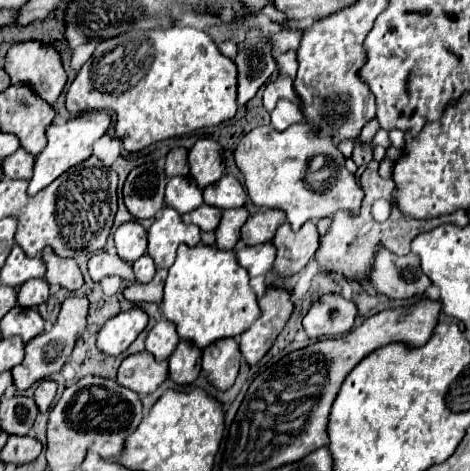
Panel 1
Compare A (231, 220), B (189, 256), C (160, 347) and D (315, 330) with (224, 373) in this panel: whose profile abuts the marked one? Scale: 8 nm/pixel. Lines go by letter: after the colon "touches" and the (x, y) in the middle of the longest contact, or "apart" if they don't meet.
A: apart
B: touches (219, 339)
C: apart
D: apart

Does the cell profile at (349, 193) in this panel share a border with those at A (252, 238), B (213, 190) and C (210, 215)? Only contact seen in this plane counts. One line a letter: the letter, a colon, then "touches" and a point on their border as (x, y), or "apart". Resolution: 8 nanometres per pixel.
A: touches (277, 209)
B: touches (244, 190)
C: apart

